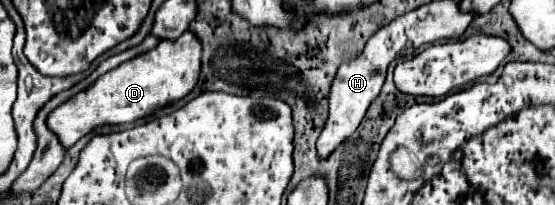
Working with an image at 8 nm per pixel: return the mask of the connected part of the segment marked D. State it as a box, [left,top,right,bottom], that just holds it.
[49,31,201,149]

